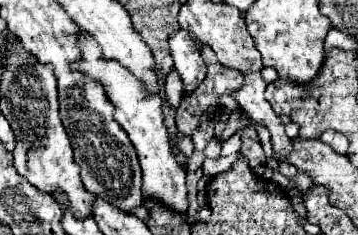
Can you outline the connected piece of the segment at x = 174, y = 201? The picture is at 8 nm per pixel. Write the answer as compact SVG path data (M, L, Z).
M80 29L80 59L70 63L70 69L84 73L92 81L100 83L108 101L114 105L114 121L128 133L132 145L136 147L140 167L142 167L142 193L150 193L150 197L158 197L158 201L166 201L170 209L178 209L178 213L186 213L188 199L186 199L186 171L176 163L168 129L164 125L162 113L162 99L158 93L152 93L144 87L142 79L138 79L130 69L120 65L118 61L108 61L102 55L98 41L86 31Z

